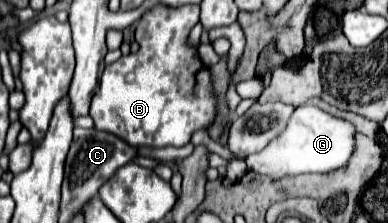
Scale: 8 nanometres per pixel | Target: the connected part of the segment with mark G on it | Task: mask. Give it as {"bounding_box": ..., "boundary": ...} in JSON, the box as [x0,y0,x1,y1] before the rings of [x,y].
{"bounding_box":[247,105,355,181],"boundary":[[[315,105],[297,107],[287,121],[287,127],[259,153],[249,155],[247,167],[259,175],[267,175],[271,181],[295,177],[303,173],[329,173],[343,167],[353,155],[355,127],[349,121],[337,119]]]}

